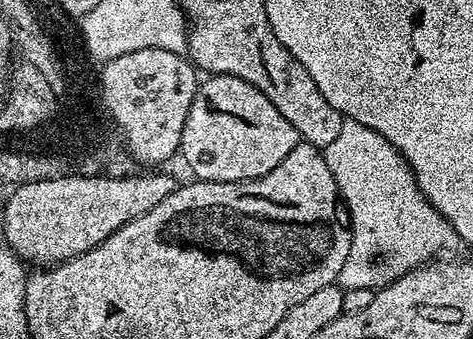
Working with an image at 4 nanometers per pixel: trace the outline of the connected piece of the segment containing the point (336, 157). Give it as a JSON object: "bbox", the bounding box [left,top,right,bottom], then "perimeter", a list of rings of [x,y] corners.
{"bbox":[323,120,451,291],"perimeter":[[[342,120],[335,143],[323,152],[349,210],[353,230],[351,251],[336,284],[344,290],[376,291],[438,256],[436,253],[451,237],[449,222],[421,192],[408,161],[379,131],[363,127],[363,123]]]}

